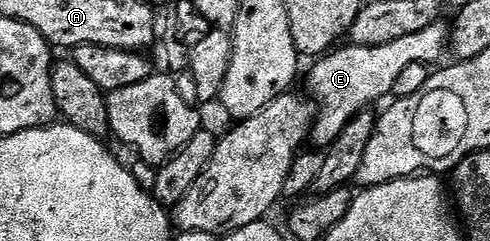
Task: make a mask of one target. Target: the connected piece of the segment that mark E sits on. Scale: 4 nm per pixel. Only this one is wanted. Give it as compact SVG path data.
M442 21L429 25L419 33L411 33L411 37L399 37L399 41L391 41L391 45L343 45L320 56L309 71L308 94L319 108L313 124L312 142L321 149L332 147L352 119L370 110L374 106L372 103L385 98L388 100L393 95L393 86L399 80L399 75L412 63L440 64L441 54L446 54L449 45L450 30L450 24Z

